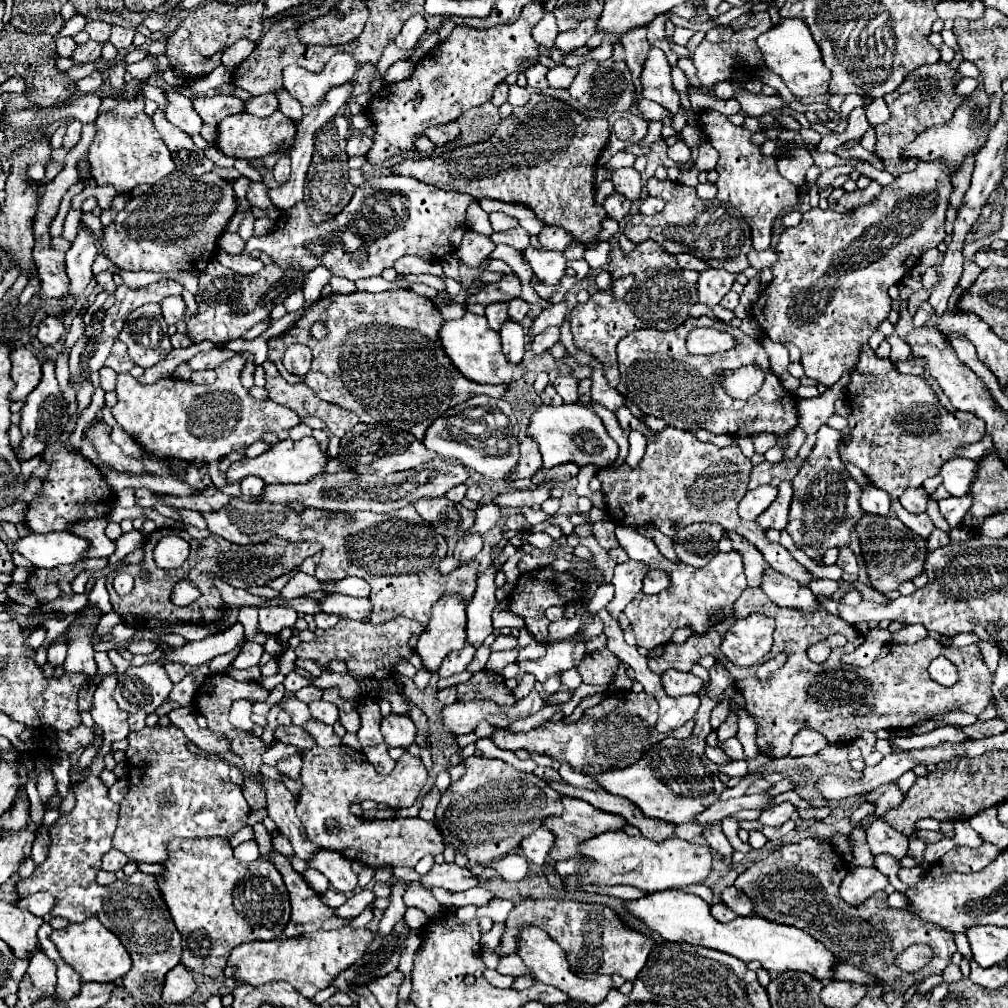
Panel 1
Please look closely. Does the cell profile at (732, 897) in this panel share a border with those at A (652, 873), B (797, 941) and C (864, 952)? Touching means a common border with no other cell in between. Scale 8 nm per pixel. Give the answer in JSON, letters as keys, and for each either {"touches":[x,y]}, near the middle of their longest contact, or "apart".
{"A":"apart","B":{"touches":[745,916]},"C":{"touches":[747,895]}}

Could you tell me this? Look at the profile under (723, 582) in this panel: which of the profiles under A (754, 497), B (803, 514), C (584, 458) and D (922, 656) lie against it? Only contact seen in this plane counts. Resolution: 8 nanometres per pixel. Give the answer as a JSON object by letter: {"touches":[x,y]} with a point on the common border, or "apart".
{"A":"apart","B":"apart","C":"apart","D":{"touches":[710,628]}}

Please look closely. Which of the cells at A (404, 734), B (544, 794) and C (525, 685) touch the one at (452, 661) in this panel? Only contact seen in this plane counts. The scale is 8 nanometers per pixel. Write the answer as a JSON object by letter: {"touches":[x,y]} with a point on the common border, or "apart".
{"A":"apart","B":"apart","C":"apart"}

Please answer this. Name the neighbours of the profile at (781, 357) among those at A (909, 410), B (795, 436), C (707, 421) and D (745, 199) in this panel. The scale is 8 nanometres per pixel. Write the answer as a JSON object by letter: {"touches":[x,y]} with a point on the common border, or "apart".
{"A":"apart","B":"apart","C":{"touches":[767,358]},"D":"apart"}

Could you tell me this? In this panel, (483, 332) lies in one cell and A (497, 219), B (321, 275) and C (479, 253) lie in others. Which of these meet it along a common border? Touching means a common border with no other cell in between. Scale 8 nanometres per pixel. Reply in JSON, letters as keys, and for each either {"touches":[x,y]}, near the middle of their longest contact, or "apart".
{"A":"apart","B":"apart","C":"apart"}

